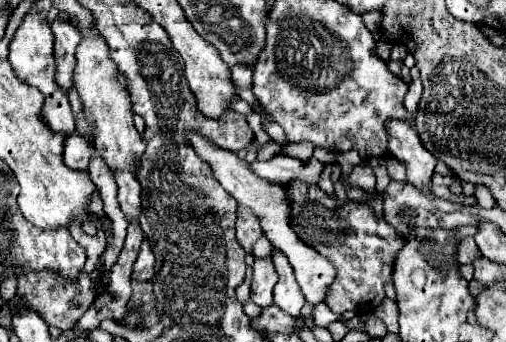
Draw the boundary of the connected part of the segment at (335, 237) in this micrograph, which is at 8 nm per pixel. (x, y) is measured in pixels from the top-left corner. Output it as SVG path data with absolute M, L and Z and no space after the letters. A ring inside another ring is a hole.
M289 181L287 183L287 195L291 201L291 229L297 233L297 237L301 241L305 241L309 247L313 247L317 253L321 253L325 259L329 259L333 263L333 267L337 269L337 277L331 283L325 303L329 305L329 309L337 315L341 315L343 311L373 311L377 305L381 305L381 301L385 299L385 283L393 281L393 269L395 269L395 257L397 253L405 247L405 239L399 237L399 233L395 233L395 229L391 229L391 225L387 225L387 221L383 221L383 217L379 217L369 205L357 203L353 199L345 199L343 205L337 205L337 195L327 195L325 191L321 191L317 185L309 187L301 181ZM327 215L333 215L333 229L327 227Z

